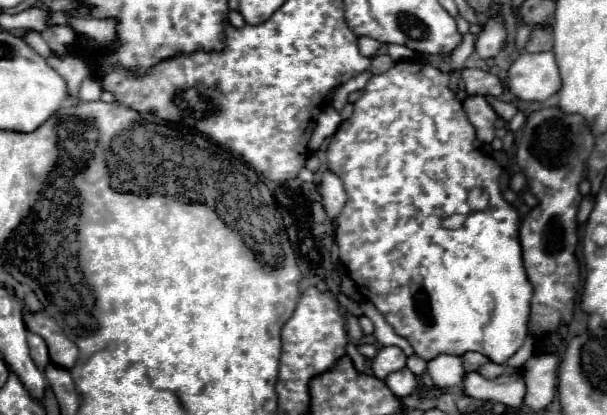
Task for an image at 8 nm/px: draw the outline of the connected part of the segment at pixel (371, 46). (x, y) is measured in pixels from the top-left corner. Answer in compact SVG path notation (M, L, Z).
M360 36L358 38L358 48L360 48L362 56L372 58L372 56L376 56L376 50L380 48L380 42L376 42L374 38L368 38L368 36Z

